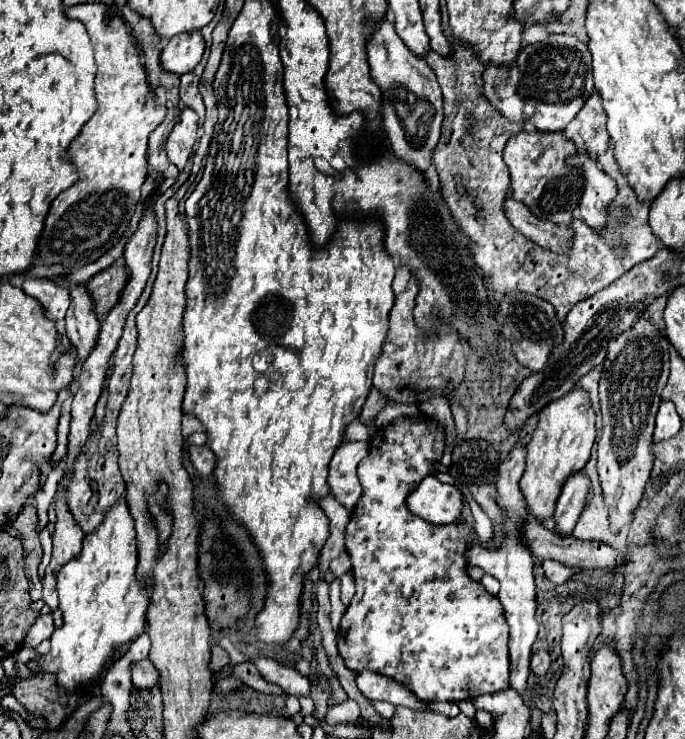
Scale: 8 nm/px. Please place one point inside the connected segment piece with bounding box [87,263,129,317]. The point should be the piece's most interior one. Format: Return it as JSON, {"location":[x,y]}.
{"location":[106,287]}

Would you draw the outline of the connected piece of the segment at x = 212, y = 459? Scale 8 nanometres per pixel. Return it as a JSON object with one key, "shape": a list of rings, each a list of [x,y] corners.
{"shape":[[[191,445],[189,455],[191,455],[191,461],[193,461],[195,469],[201,475],[205,475],[205,477],[213,475],[213,469],[217,465],[217,457],[215,457],[215,453],[209,447],[195,447],[195,445]]]}

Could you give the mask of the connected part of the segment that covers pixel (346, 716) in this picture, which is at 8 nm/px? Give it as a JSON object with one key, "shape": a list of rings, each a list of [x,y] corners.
{"shape":[[[349,699],[343,705],[337,705],[329,709],[327,721],[357,721],[359,719],[359,707]]]}

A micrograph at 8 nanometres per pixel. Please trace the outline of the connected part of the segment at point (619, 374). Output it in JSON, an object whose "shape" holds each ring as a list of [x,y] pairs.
{"shape":[[[645,313],[637,317],[637,323],[633,329],[617,335],[613,343],[609,343],[609,355],[605,357],[603,363],[603,373],[599,381],[599,401],[601,401],[601,415],[603,415],[603,435],[599,441],[599,461],[597,461],[597,471],[601,477],[601,487],[603,487],[603,499],[609,505],[609,521],[611,521],[611,531],[619,533],[621,527],[629,525],[633,521],[633,513],[643,497],[645,483],[649,479],[651,467],[653,467],[653,429],[655,429],[655,415],[657,407],[661,403],[661,391],[667,385],[669,377],[669,343],[663,337],[659,329],[653,327],[653,323],[647,321]]]}

